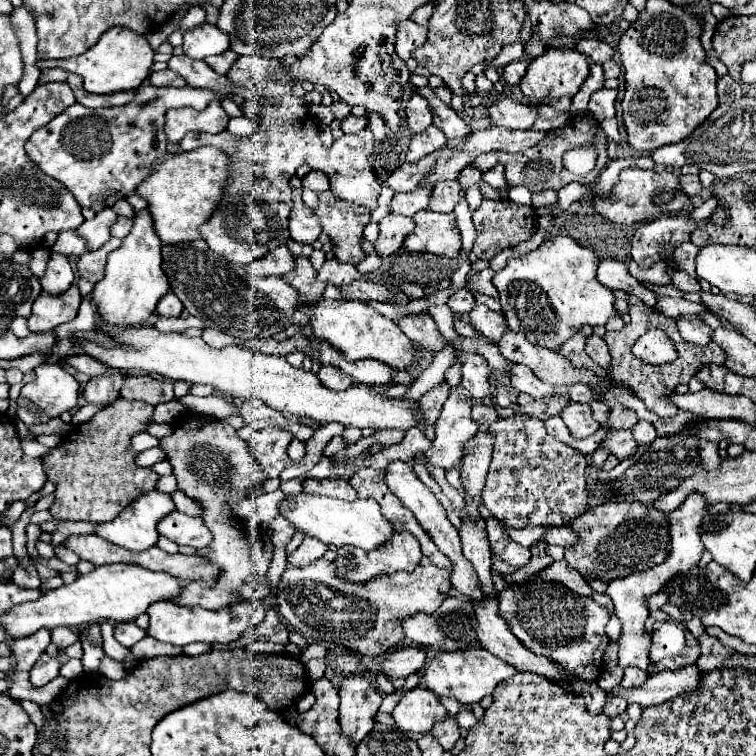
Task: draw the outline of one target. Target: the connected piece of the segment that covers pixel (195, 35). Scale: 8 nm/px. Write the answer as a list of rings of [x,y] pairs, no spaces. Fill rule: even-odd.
[[[202,23],[184,33],[184,53],[192,59],[204,59],[208,55],[220,55],[230,47],[230,39],[214,25]]]

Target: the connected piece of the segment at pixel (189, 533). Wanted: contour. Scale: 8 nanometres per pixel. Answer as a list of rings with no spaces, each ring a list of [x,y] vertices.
[[[180,511],[168,513],[158,523],[158,533],[176,541],[178,545],[190,545],[196,549],[208,547],[212,543],[212,533],[200,517],[190,517]]]

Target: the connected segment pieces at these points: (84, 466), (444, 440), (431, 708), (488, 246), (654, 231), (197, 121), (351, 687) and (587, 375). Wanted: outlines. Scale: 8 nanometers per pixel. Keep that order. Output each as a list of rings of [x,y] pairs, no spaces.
[[[118,397],[108,407],[100,409],[90,421],[72,429],[62,441],[42,457],[44,471],[56,485],[56,501],[50,513],[58,519],[106,523],[112,521],[134,497],[154,489],[158,475],[152,469],[142,469],[134,463],[136,453],[130,451],[130,437],[144,431],[150,423],[154,407],[144,401]]]
[[[462,385],[450,389],[450,397],[442,407],[442,415],[436,421],[436,439],[432,447],[418,455],[414,461],[448,469],[462,459],[462,449],[470,437],[476,435],[478,423],[470,417],[472,397]]]
[[[414,687],[402,695],[392,717],[402,731],[426,733],[432,729],[434,721],[446,717],[446,709],[432,691],[426,687]]]
[[[484,199],[482,205],[474,211],[474,217],[472,217],[474,219],[474,227],[478,231],[478,237],[476,237],[476,243],[474,243],[470,259],[472,261],[478,261],[478,259],[490,261],[502,249],[516,247],[518,243],[530,239],[532,227],[534,227],[534,217],[535,210],[532,206],[517,205],[506,201],[506,199],[500,199],[500,201]]]
[[[688,215],[678,217],[660,217],[650,223],[642,223],[632,237],[632,259],[640,267],[648,267],[660,261],[658,251],[666,243],[676,247],[682,241],[688,241],[696,223],[688,221]]]
[[[210,101],[206,109],[196,111],[192,107],[168,109],[164,131],[168,135],[168,143],[180,143],[188,131],[206,131],[220,133],[226,129],[230,117],[222,109],[220,101]]]
[[[350,675],[340,685],[340,717],[342,735],[356,747],[374,727],[374,715],[382,703],[378,689],[360,675]]]
[[[508,329],[502,335],[502,339],[498,341],[498,349],[502,357],[506,357],[508,361],[530,367],[534,375],[544,383],[552,385],[586,383],[590,387],[604,387],[602,379],[594,377],[594,373],[590,373],[588,369],[572,367],[570,361],[566,361],[566,357],[562,357],[558,351],[532,345],[522,333],[514,333],[512,329]]]

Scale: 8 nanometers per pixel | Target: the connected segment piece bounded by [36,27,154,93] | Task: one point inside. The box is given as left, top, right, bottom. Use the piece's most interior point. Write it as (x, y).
(121, 60)

